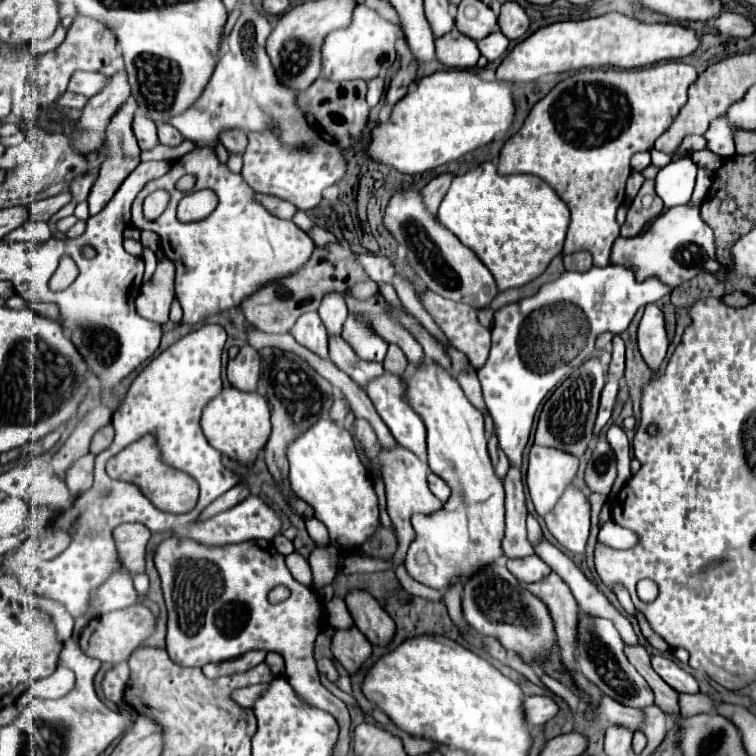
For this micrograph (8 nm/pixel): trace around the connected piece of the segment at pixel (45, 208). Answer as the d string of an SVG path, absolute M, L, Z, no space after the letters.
M63 192L63 194L57 194L53 198L45 198L45 200L39 200L39 202L33 202L27 206L29 210L29 220L43 220L47 222L59 208L63 208L67 202L71 200L71 194L69 192Z

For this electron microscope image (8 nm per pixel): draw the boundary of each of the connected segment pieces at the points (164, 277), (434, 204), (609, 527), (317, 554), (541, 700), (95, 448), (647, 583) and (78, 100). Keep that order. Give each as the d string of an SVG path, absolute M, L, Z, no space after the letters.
M163 258L157 264L153 280L141 286L135 306L143 318L165 324L169 322L171 302L173 302L173 264L167 258Z
M439 174L437 178L433 178L425 188L423 188L423 200L425 206L429 208L431 214L437 214L437 208L445 196L445 192L451 186L451 180L455 178L455 174Z
M609 520L601 530L599 530L599 542L611 546L615 549L629 549L637 544L637 534L615 524L613 520Z
M315 548L309 556L309 564L313 570L313 592L319 592L323 586L331 584L337 574L337 548Z
M529 696L523 700L525 722L531 726L541 726L557 714L557 704L551 696Z
M105 424L91 440L91 454L99 454L105 448L109 448L109 444L113 442L113 426Z
M650 579L640 580L636 586L638 597L644 602L652 602L658 595L656 583Z
M65 92L57 98L57 104L59 106L65 106L65 108L83 108L85 104L85 96L81 94L73 94L73 92Z

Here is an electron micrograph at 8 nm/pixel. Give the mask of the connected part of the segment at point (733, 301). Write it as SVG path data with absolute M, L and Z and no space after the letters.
M731 292L731 294L723 296L721 300L723 300L723 304L727 304L727 306L735 306L735 308L743 308L743 306L749 306L749 304L753 302L753 296L745 294L745 292Z

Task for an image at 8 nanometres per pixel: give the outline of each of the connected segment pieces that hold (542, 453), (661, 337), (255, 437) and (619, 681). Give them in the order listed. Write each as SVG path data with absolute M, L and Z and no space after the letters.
M531 446L527 488L539 516L545 516L557 504L565 486L575 478L577 464L579 460L569 452Z
M649 304L645 308L645 314L643 314L639 330L637 330L637 346L639 346L643 360L647 362L649 370L657 372L667 354L669 340L667 340L667 332L665 332L663 312L655 304Z
M227 386L227 388L223 388L223 392L217 398L213 398L205 406L201 426L203 426L203 432L209 440L209 444L215 450L221 450L225 456L229 456L231 460L235 460L243 466L255 464L255 460L257 460L259 452L265 448L265 444L269 440L269 432L271 432L267 400L263 396L259 396L257 392L241 392L233 386Z
M581 614L577 638L579 638L577 640L577 668L593 684L597 684L609 698L631 708L647 708L653 704L653 690L649 688L645 678L633 668L633 664L625 658L623 640L611 620Z

